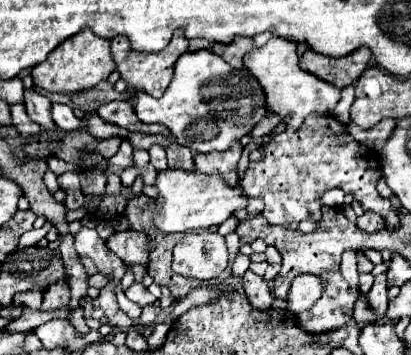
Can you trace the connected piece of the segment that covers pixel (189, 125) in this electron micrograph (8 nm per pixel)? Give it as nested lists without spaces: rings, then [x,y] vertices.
[[[194,51],[184,53],[174,65],[174,77],[168,85],[166,93],[160,99],[144,95],[142,91],[134,91],[134,111],[142,123],[160,123],[170,129],[176,137],[176,143],[188,147],[192,153],[210,153],[214,149],[224,151],[230,143],[240,141],[244,135],[252,131],[252,127],[266,115],[264,109],[264,93],[258,81],[246,69],[232,69],[222,57],[216,57],[212,51]]]

